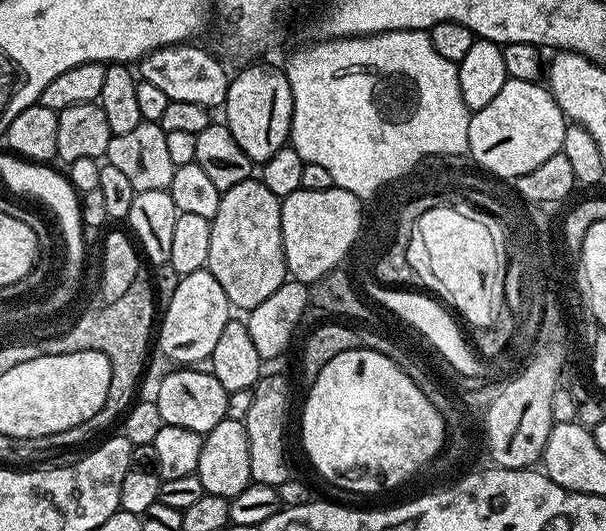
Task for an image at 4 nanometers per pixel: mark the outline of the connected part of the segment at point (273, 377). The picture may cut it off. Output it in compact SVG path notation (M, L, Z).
M280 373L261 376L252 389L252 401L242 414L250 443L250 475L258 485L281 485L289 480L288 461L284 458L284 420L288 417L288 381Z

